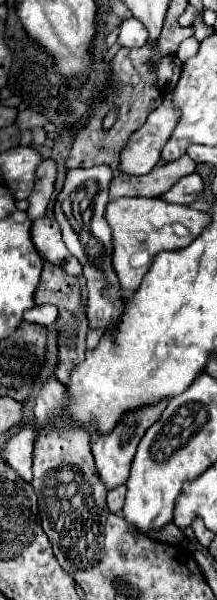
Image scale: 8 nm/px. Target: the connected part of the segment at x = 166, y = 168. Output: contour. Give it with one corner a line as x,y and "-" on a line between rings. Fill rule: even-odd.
182,155
172,163
156,165
148,175
142,177
116,173
110,183
110,197
160,197
164,191
172,189
172,185
176,185
180,177
186,177
194,171
196,163
188,155

